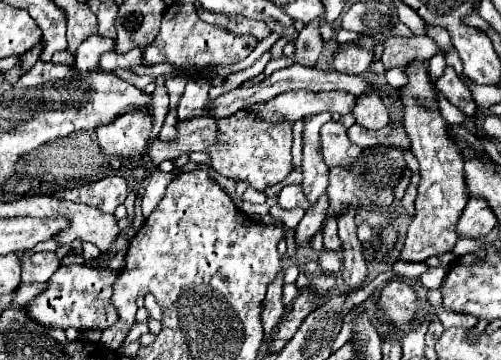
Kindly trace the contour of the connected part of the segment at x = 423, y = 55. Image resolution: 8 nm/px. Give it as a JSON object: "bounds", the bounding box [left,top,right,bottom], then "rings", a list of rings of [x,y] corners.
{"bounds":[382,36,442,70],"rings":[[[394,36],[386,42],[382,62],[386,70],[390,68],[402,68],[406,62],[428,62],[434,54],[438,54],[442,48],[430,38],[430,36]]]}

